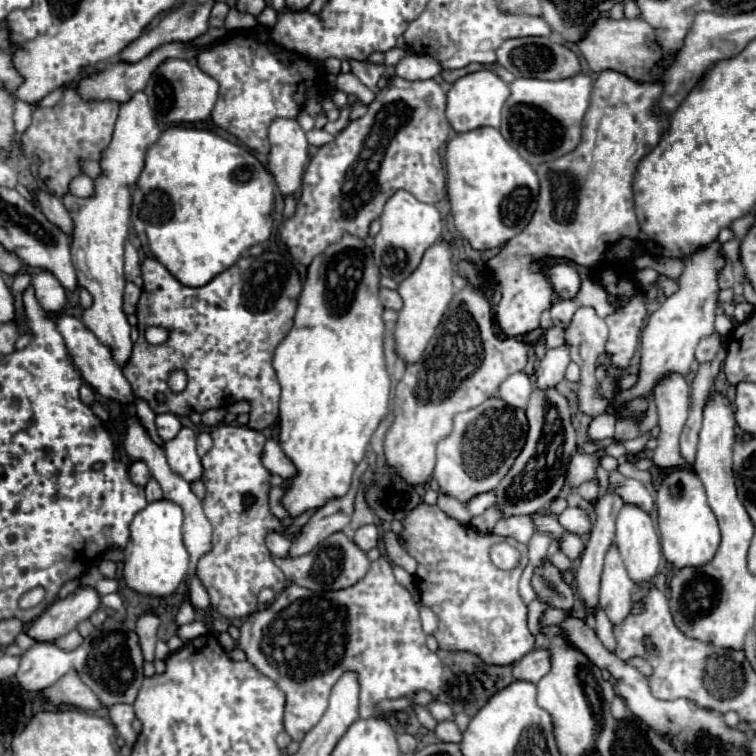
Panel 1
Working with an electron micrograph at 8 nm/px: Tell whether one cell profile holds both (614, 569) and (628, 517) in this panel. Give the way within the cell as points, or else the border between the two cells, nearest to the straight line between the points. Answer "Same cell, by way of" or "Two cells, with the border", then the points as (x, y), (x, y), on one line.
Two cells, with the border (614, 544), (621, 554), (621, 559), (623, 559), (629, 577), (636, 582)

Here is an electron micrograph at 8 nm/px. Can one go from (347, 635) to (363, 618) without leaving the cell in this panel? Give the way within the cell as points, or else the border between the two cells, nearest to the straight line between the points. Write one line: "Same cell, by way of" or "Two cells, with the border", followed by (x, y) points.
Same cell, by way of (354, 625)

